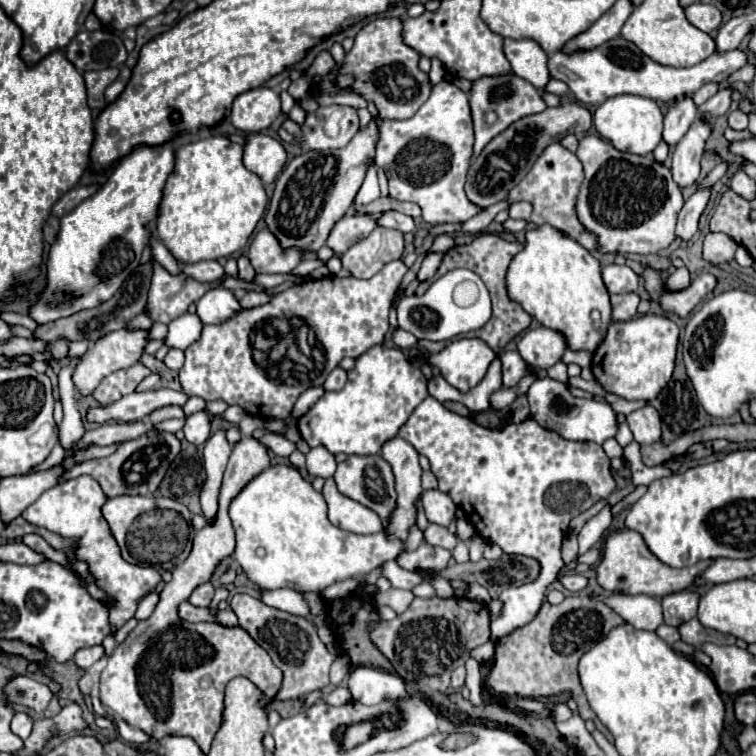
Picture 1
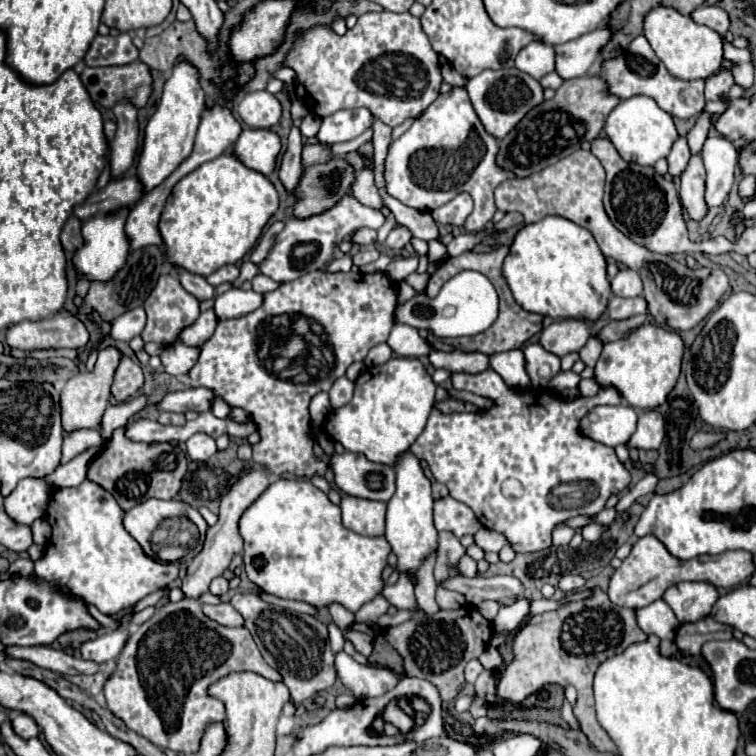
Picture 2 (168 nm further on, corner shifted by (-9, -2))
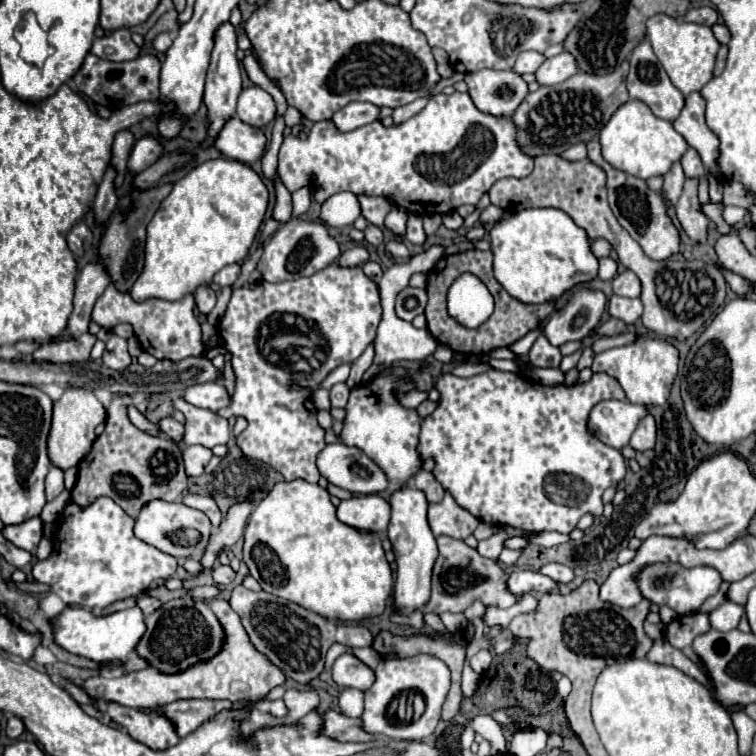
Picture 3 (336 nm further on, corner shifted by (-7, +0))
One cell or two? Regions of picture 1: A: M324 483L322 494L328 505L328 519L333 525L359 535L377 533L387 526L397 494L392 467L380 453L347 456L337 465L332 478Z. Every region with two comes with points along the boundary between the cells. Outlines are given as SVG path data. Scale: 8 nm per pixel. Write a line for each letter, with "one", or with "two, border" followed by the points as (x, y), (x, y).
A: two, border (332, 477), (336, 488), (341, 493), (368, 506), (384, 525)

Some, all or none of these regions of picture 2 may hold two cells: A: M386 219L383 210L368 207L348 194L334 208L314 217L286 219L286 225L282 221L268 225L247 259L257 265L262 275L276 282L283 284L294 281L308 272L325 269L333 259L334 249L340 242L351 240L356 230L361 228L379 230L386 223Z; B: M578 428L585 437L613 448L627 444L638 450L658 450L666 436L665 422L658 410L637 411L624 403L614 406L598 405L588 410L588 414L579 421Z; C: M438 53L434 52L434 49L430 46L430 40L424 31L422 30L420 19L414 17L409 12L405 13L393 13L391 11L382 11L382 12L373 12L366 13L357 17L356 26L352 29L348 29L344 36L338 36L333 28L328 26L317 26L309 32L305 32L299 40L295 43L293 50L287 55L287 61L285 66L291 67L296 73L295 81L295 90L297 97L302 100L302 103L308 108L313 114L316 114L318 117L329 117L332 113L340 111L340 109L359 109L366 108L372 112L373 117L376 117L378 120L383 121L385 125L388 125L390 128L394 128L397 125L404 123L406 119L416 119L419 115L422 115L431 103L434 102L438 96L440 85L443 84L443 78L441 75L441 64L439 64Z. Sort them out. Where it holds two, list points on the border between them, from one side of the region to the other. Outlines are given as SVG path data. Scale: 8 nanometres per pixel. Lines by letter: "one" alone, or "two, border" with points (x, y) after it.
A: two, border (284, 225), (275, 237), (267, 254), (257, 266)
B: two, border (638, 411), (635, 429), (627, 440), (628, 444)
C: one

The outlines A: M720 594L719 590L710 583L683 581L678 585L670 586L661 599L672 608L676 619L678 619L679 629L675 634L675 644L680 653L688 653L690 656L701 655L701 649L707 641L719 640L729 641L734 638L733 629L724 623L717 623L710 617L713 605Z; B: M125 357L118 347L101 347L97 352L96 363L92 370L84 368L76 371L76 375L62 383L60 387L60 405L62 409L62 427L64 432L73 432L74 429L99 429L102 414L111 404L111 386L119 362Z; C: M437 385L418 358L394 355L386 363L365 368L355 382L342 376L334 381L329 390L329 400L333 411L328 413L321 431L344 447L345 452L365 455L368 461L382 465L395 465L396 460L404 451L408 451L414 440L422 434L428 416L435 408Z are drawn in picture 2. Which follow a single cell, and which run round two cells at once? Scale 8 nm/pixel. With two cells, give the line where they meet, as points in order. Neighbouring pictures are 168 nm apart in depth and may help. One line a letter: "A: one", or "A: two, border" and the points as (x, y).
A: two, border (708, 616), (706, 615), (701, 619), (681, 624)
B: one
C: two, border (355, 382), (350, 400), (340, 407), (333, 409)

